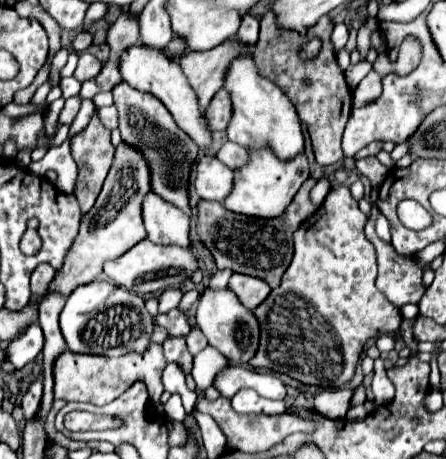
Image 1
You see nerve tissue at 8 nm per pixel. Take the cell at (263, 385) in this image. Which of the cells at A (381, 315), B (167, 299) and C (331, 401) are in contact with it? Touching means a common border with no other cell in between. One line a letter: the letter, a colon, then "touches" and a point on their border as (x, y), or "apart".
A: touches (262, 368)
B: apart
C: apart

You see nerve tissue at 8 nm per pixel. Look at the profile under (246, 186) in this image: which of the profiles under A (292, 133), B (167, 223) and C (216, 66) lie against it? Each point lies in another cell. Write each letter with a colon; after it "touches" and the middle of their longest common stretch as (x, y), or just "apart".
A: touches (273, 152)
B: apart
C: apart

